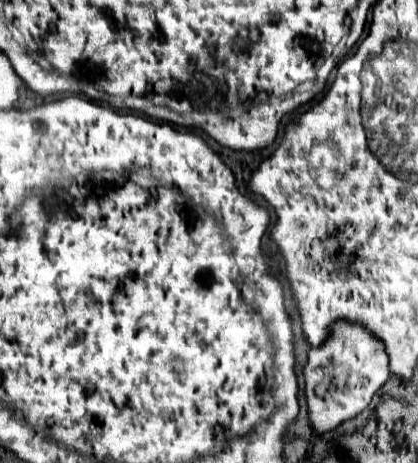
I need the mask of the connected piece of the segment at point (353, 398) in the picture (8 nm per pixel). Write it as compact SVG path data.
M345 319L331 325L327 339L319 347L311 347L303 373L309 421L317 435L331 431L343 421L359 415L391 375L389 355L383 341L367 327Z

